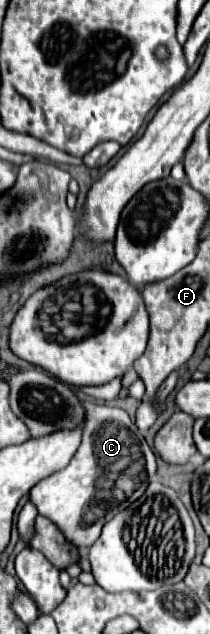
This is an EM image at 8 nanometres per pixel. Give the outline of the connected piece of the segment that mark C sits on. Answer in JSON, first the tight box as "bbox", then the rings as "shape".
{"bbox":[29,397,149,549],"shape":[[[81,397],[81,401],[85,403],[87,417],[77,453],[65,469],[39,481],[29,491],[29,499],[37,505],[39,515],[51,519],[71,543],[89,549],[103,525],[137,501],[145,493],[149,481],[143,457],[145,445],[141,445],[139,429],[129,415],[119,407],[99,405],[91,397]]]}

